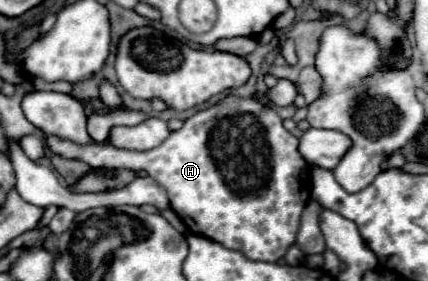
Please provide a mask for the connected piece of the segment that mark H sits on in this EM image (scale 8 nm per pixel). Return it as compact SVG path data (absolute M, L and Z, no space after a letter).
M228 95L220 99L216 105L186 119L184 127L172 131L162 145L144 153L116 149L110 143L78 145L56 135L44 135L44 141L52 153L66 159L84 161L90 167L102 167L102 163L106 163L106 167L130 167L134 171L146 171L154 181L166 187L170 207L178 213L190 233L208 237L228 249L242 251L254 261L278 261L286 255L288 247L296 241L300 215L310 197L310 171L298 153L298 139L282 127L282 119L274 109L248 97Z

